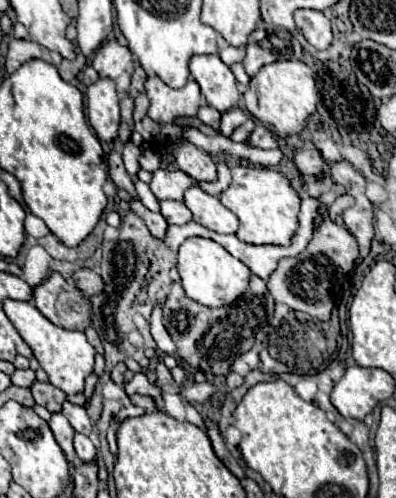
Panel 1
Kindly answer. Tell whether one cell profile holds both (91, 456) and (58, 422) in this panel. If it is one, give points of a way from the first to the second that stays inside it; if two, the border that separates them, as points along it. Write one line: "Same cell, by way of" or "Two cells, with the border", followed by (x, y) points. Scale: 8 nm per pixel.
Two cells, with the border (76, 433), (74, 435), (74, 449), (77, 453), (77, 456), (81, 459), (82, 463)

